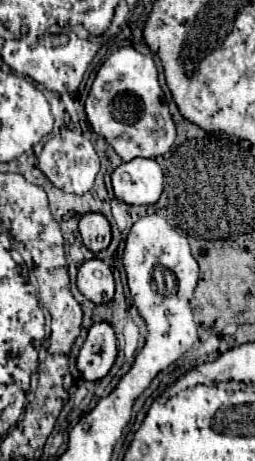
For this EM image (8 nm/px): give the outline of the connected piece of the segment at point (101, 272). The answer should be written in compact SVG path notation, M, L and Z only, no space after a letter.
M97 258L83 262L77 274L77 288L95 304L111 302L115 294L115 278L111 268Z

